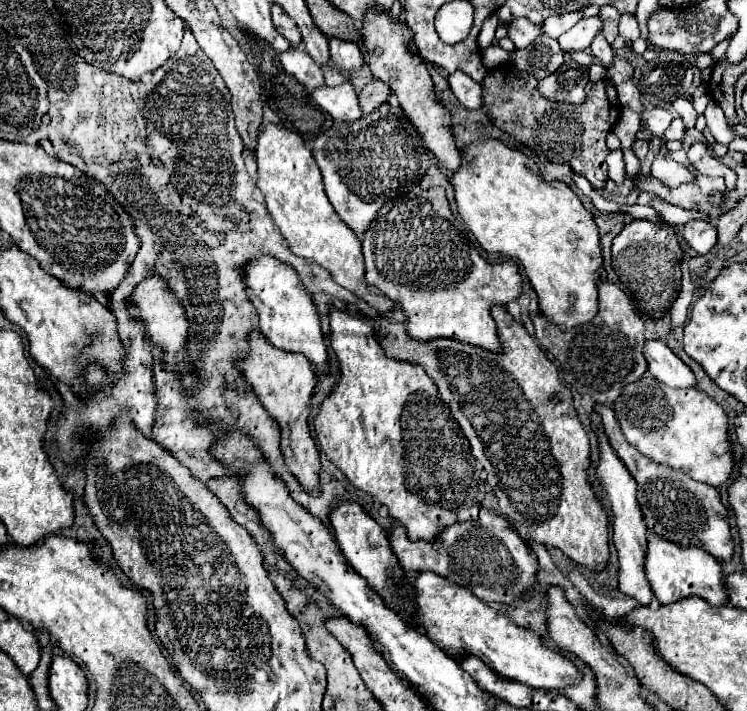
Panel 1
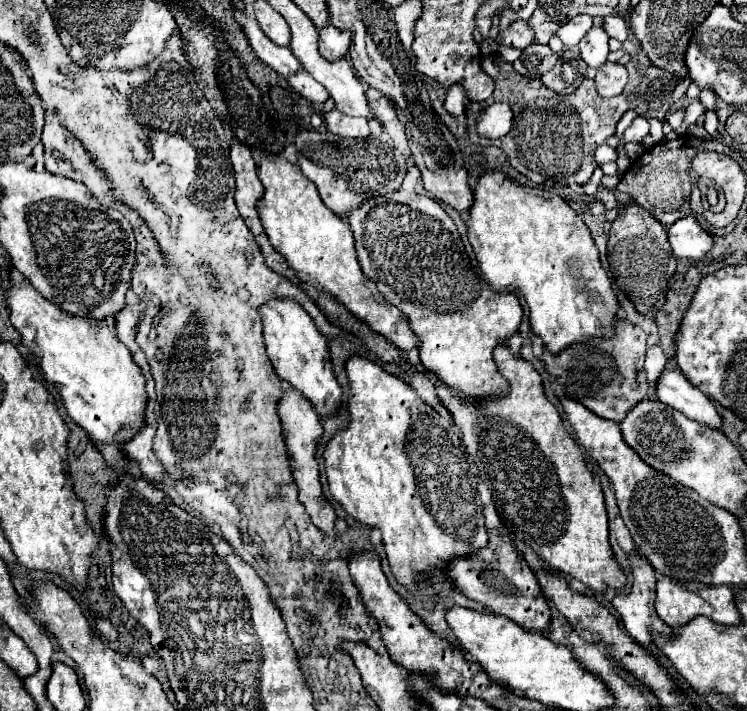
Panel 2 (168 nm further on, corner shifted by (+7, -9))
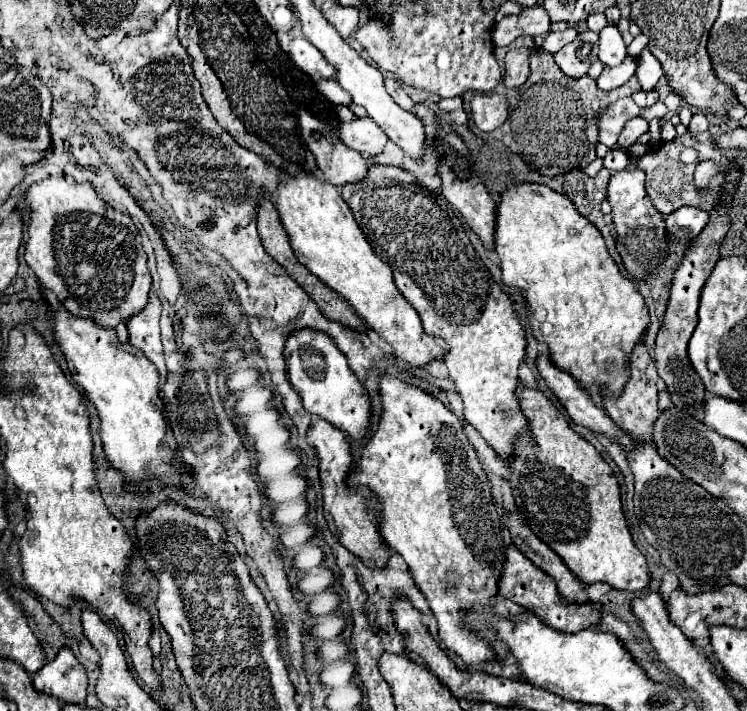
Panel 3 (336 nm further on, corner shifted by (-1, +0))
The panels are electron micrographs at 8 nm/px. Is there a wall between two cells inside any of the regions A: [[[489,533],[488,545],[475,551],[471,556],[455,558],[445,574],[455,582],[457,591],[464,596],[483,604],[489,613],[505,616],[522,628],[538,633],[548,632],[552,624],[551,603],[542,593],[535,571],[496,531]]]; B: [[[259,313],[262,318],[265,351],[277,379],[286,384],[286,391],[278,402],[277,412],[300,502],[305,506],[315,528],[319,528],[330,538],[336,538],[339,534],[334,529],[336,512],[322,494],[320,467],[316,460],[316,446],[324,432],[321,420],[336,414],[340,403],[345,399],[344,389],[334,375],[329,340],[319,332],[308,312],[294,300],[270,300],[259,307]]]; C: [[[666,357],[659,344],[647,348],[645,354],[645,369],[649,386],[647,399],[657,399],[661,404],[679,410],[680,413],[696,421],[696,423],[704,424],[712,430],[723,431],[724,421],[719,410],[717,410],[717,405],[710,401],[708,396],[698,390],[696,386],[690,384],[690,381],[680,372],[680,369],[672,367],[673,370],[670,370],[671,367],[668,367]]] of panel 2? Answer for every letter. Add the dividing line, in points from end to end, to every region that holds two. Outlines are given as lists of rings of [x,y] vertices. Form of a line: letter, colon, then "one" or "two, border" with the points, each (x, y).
A: one
B: two, border (286, 386), (297, 390), (311, 404), (313, 410), (321, 419)
C: two, border (668, 367), (656, 379), (656, 398)

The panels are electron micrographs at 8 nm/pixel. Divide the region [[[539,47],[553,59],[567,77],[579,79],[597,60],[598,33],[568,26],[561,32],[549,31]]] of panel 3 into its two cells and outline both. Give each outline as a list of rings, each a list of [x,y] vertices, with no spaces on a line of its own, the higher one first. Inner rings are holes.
[[[568,26],[568,29],[561,32],[552,32],[549,31],[548,34],[544,37],[544,40],[539,47],[543,52],[546,52],[550,55],[554,55],[561,51],[562,47],[572,43],[580,29],[578,27]]]
[[[580,29],[572,43],[562,47],[553,59],[567,77],[579,79],[587,74],[589,67],[597,60],[598,33]]]

